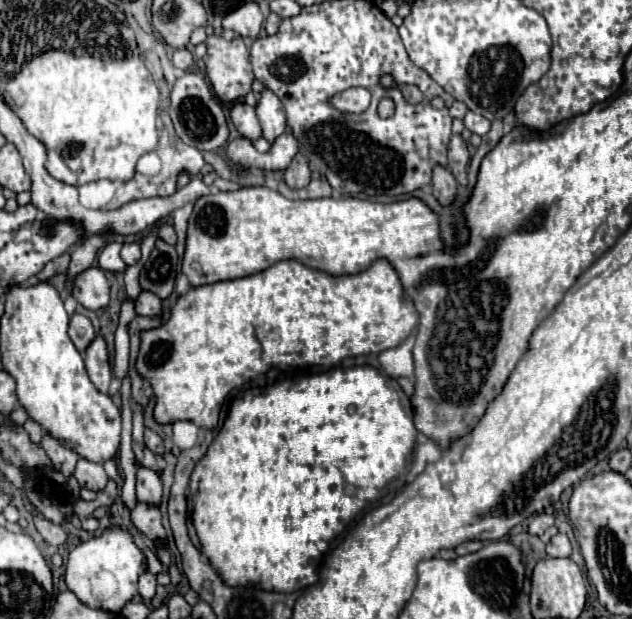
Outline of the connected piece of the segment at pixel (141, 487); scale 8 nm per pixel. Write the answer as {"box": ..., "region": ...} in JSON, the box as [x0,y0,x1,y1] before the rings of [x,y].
{"box":[136,466,162,504],"region":[[[138,466],[136,472],[136,496],[140,502],[146,504],[160,504],[162,498],[162,482],[160,476],[156,474],[156,470],[146,468],[146,466]]]}

